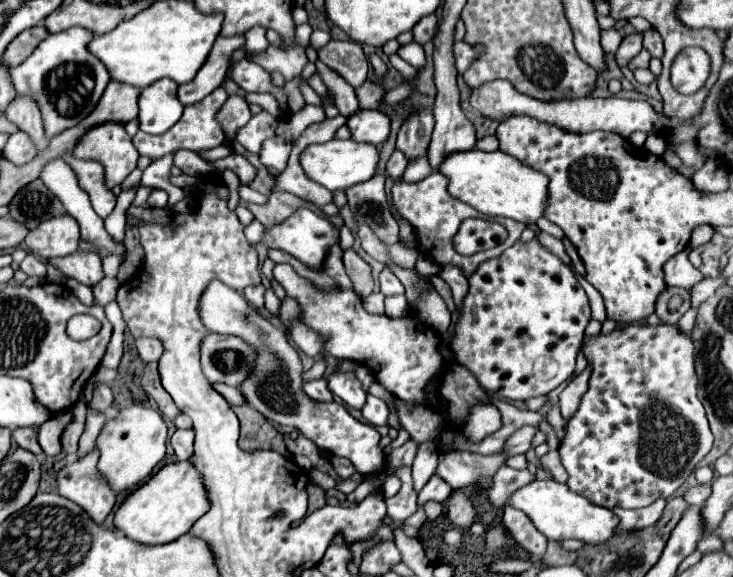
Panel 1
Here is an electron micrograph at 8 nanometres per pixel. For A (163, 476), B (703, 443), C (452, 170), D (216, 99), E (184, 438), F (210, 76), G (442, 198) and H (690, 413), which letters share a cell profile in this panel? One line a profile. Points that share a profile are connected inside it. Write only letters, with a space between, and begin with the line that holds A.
A
B H
C
D
E
F
G

